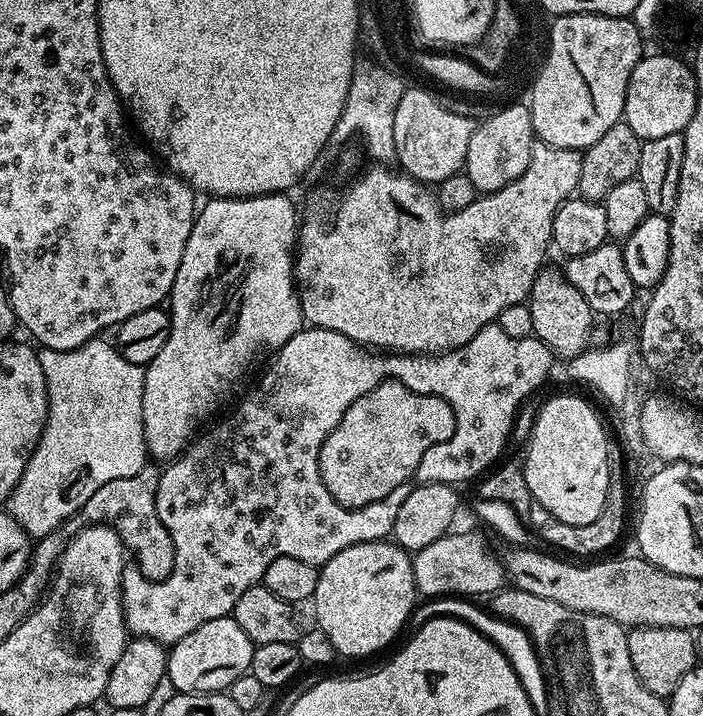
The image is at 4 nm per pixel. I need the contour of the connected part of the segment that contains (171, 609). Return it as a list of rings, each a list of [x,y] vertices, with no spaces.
[[[493,322],[487,324],[482,330],[478,330],[478,334],[474,334],[474,338],[470,338],[470,342],[466,342],[449,352],[437,352],[435,354],[385,354],[383,351],[369,350],[354,343],[350,338],[346,338],[346,334],[338,334],[334,330],[326,330],[325,328],[305,326],[301,328],[298,334],[294,334],[294,338],[290,338],[290,342],[286,342],[286,346],[282,346],[275,352],[268,362],[268,369],[261,374],[260,381],[245,394],[244,401],[225,420],[217,419],[211,425],[213,428],[209,432],[207,430],[201,431],[189,443],[188,447],[160,473],[160,481],[156,491],[156,505],[158,506],[158,518],[162,518],[162,526],[166,526],[166,530],[174,542],[174,570],[170,570],[170,574],[163,578],[149,578],[139,570],[126,570],[122,574],[120,589],[122,590],[122,602],[124,603],[124,621],[133,637],[145,636],[151,640],[158,640],[165,646],[171,646],[177,644],[182,638],[186,638],[186,634],[198,630],[198,626],[202,626],[202,622],[214,622],[214,618],[232,615],[234,602],[238,602],[238,598],[242,598],[242,594],[246,594],[246,590],[250,590],[250,586],[263,581],[266,566],[270,566],[270,562],[274,562],[274,558],[289,556],[319,566],[325,564],[330,558],[334,558],[334,554],[338,554],[338,550],[346,550],[346,546],[354,546],[362,542],[374,542],[375,540],[388,540],[391,537],[394,518],[398,518],[398,509],[402,506],[402,502],[406,502],[406,498],[410,498],[412,493],[413,485],[411,483],[398,486],[398,490],[386,494],[386,498],[382,498],[378,502],[370,502],[370,506],[344,508],[338,502],[334,502],[330,490],[326,490],[326,486],[322,482],[322,476],[319,474],[319,451],[323,442],[338,426],[342,416],[346,414],[346,410],[350,409],[350,404],[357,401],[360,395],[370,393],[370,390],[374,390],[384,380],[394,379],[414,392],[432,393],[445,399],[454,412],[456,425],[454,426],[453,437],[446,442],[442,442],[441,445],[432,446],[422,456],[414,480],[416,484],[461,486],[460,484],[474,479],[475,476],[478,476],[477,478],[483,477],[501,459],[501,457],[499,458],[500,451],[503,450],[504,443],[507,442],[508,435],[512,432],[512,423],[516,420],[516,411],[519,410],[520,403],[527,396],[534,395],[543,386],[544,379],[547,378],[548,371],[551,370],[552,363],[554,363],[554,357],[550,349],[535,336],[510,338],[510,334],[506,334],[501,330],[499,323]]]

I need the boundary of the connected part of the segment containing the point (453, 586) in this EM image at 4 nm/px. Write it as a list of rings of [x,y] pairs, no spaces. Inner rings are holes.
[[[449,531],[439,536],[430,546],[412,556],[412,569],[417,593],[424,598],[487,597],[499,592],[506,584],[504,561],[488,549],[488,544],[476,532]]]

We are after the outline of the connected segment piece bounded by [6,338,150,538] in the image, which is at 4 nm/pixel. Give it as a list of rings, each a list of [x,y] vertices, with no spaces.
[[[104,338],[87,340],[82,346],[74,350],[50,350],[49,348],[40,348],[40,361],[42,362],[42,374],[46,374],[46,390],[48,391],[48,417],[46,426],[42,430],[42,438],[30,454],[30,462],[26,462],[26,470],[22,470],[22,478],[14,486],[14,490],[9,494],[6,501],[6,511],[9,516],[26,530],[29,538],[39,538],[50,534],[54,529],[59,528],[61,524],[66,523],[74,513],[82,510],[86,506],[86,501],[94,495],[106,482],[117,480],[118,478],[130,478],[138,474],[149,463],[150,457],[148,447],[144,441],[144,427],[142,426],[142,390],[144,389],[144,368],[134,362],[126,362],[122,354],[116,349],[115,343],[104,341]]]

